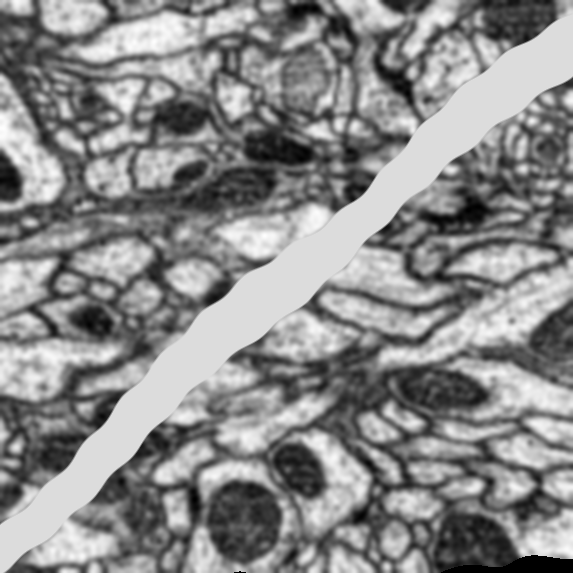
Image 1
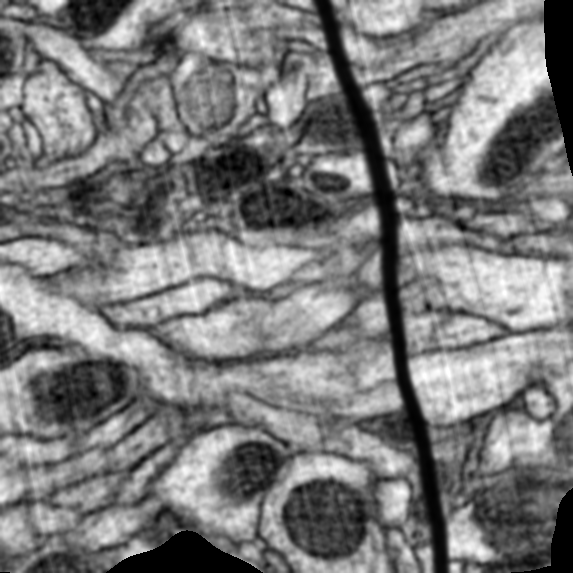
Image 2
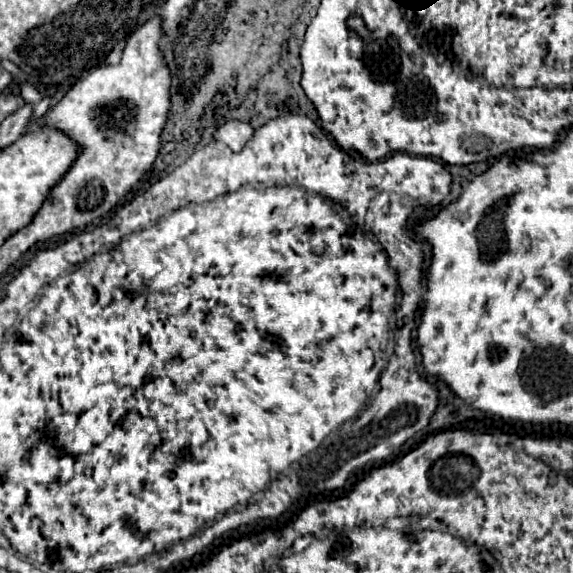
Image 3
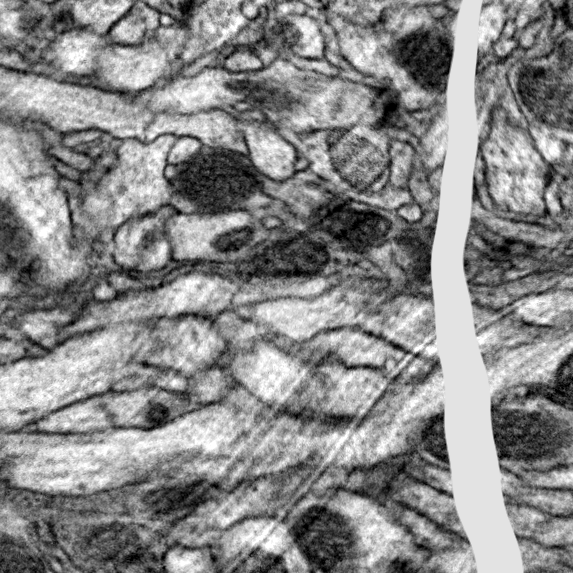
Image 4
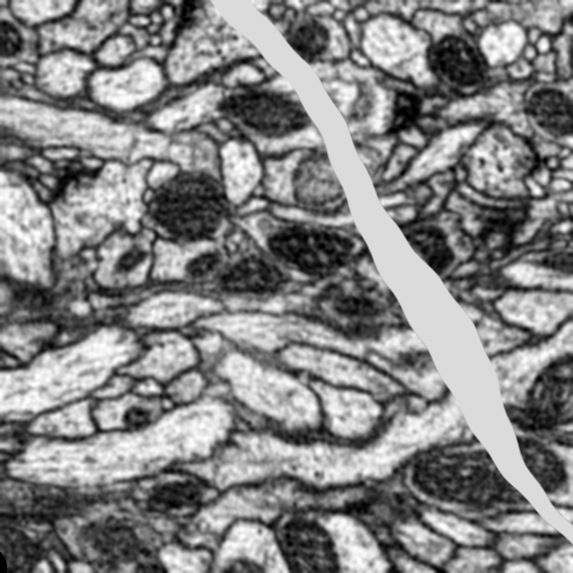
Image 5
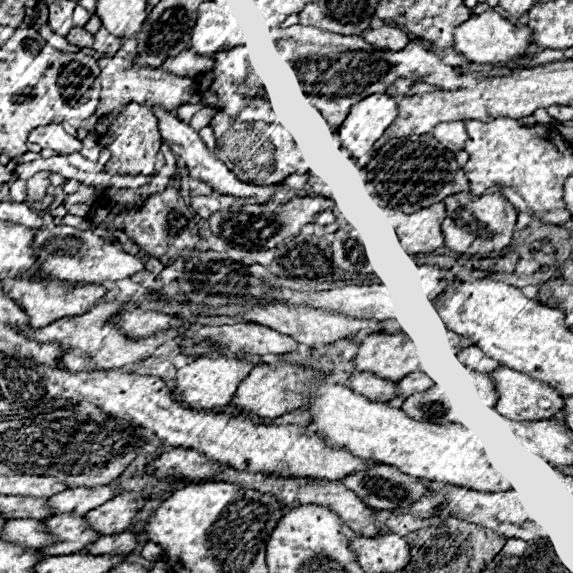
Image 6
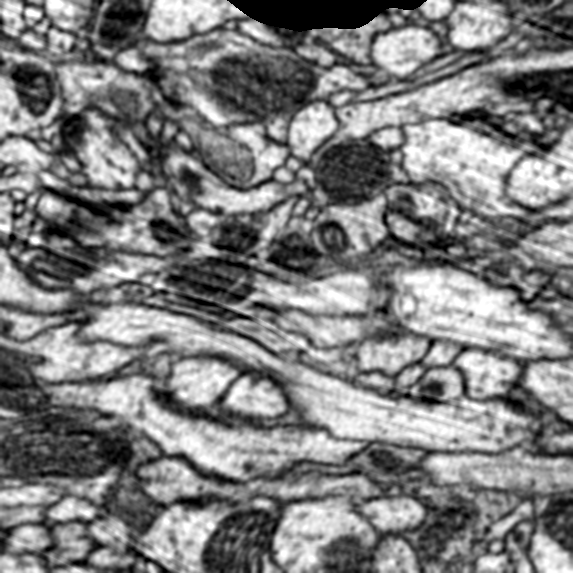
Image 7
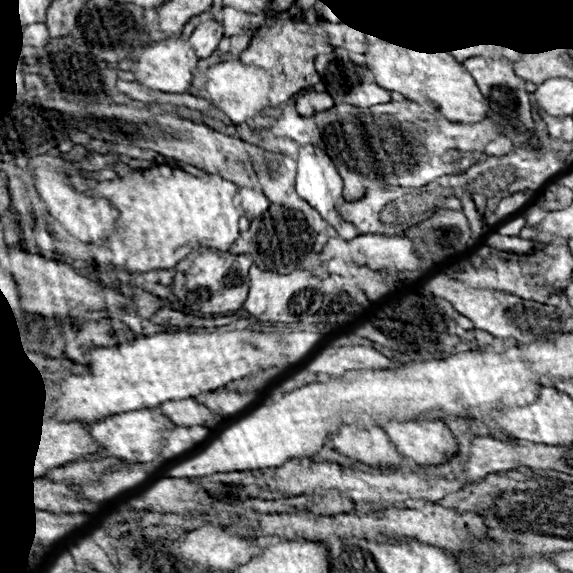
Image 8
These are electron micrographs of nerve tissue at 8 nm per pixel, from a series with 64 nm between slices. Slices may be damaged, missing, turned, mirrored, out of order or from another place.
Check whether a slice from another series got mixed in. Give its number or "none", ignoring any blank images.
3

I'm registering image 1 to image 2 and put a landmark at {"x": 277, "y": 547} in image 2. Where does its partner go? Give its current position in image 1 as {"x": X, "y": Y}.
{"x": 287, "y": 549}

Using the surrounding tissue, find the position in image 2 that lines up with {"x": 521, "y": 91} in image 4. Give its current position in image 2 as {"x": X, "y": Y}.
{"x": 13, "y": 50}

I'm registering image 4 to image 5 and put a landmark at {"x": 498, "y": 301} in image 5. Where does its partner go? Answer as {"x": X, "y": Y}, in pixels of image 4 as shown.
{"x": 519, "y": 305}

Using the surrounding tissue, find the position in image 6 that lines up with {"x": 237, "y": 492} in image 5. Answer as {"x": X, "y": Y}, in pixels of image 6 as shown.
{"x": 334, "y": 480}

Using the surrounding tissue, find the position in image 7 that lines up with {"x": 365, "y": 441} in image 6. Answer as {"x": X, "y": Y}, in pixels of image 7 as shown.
{"x": 381, "y": 426}

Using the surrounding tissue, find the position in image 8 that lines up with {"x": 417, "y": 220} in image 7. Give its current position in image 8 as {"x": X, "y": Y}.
{"x": 215, "y": 292}

